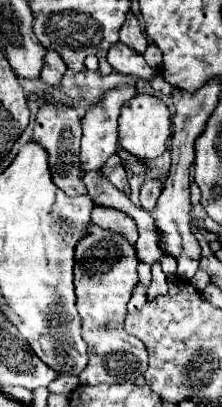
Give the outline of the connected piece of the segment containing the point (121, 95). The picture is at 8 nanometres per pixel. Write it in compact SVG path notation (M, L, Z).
M121 85L113 91L109 91L105 95L105 99L97 105L93 105L87 115L81 119L81 125L83 125L83 139L81 139L81 153L79 153L79 159L81 159L81 173L89 173L89 171L99 171L103 167L103 163L117 151L117 141L119 141L118 135L118 117L119 109L125 101L129 101L133 95L136 95L136 85Z

